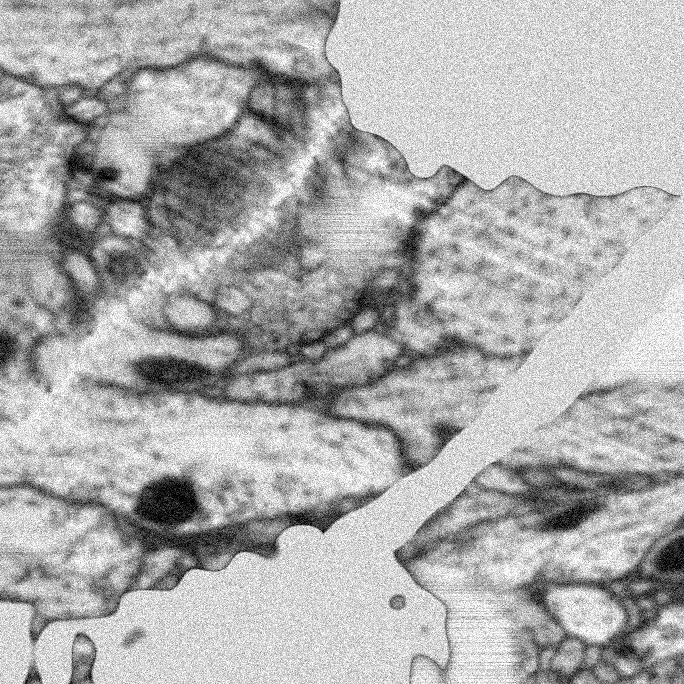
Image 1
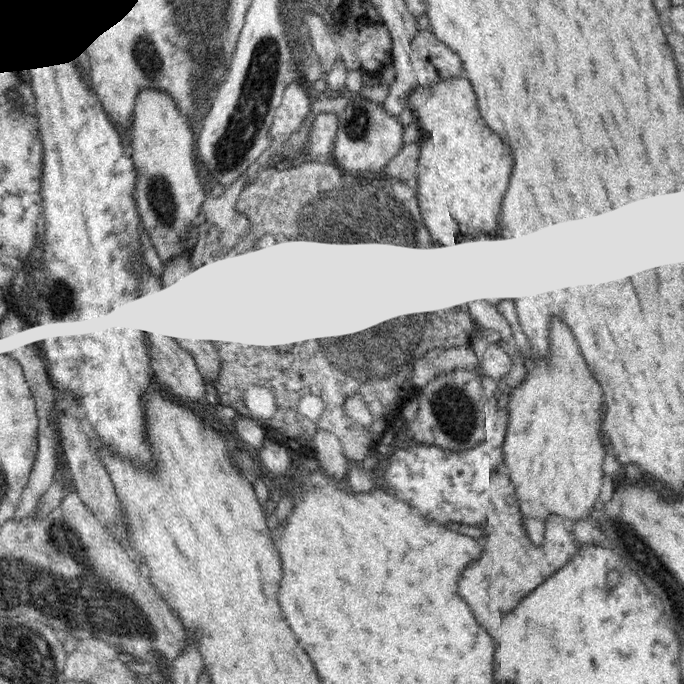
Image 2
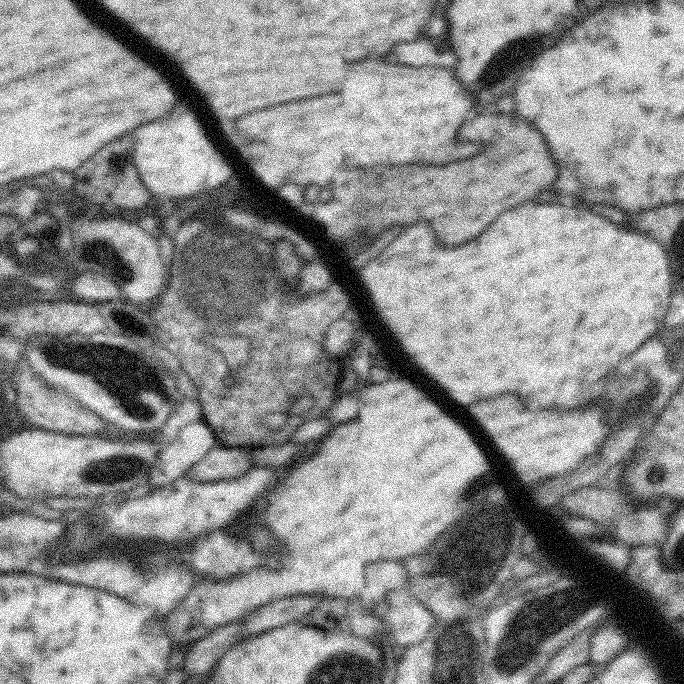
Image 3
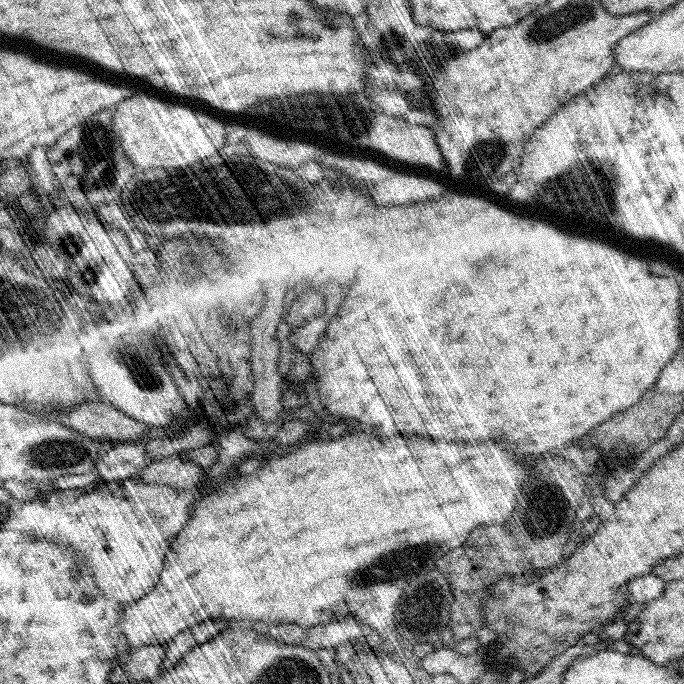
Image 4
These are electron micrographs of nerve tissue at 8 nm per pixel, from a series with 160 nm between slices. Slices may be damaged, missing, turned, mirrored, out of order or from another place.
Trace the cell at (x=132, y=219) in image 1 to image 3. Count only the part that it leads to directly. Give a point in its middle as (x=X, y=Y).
(x=90, y=286)

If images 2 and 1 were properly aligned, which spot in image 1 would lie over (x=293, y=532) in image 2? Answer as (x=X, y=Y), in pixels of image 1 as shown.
(x=415, y=333)

